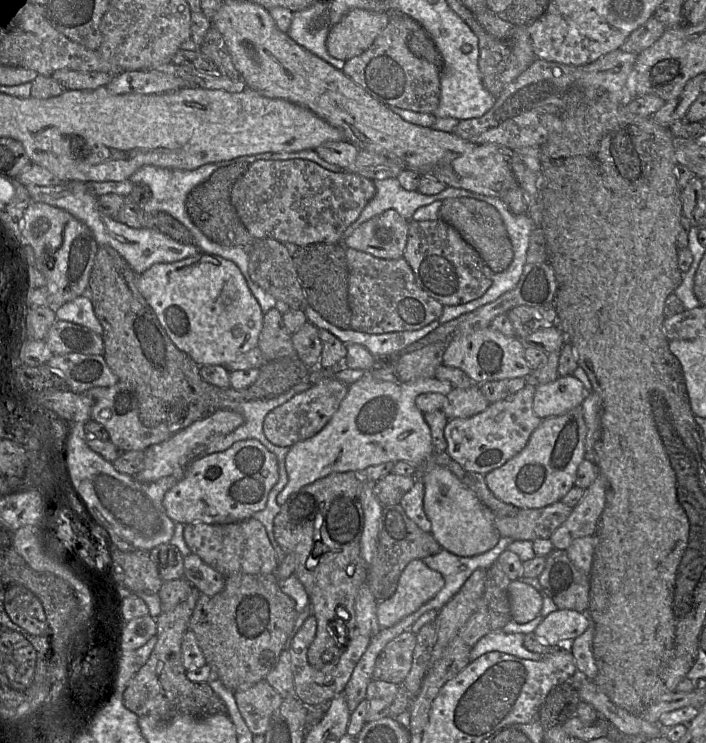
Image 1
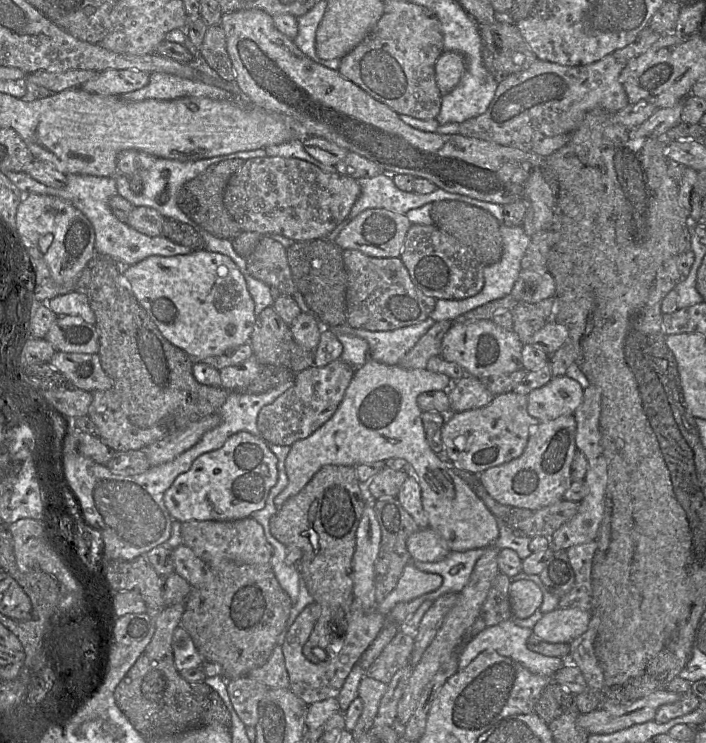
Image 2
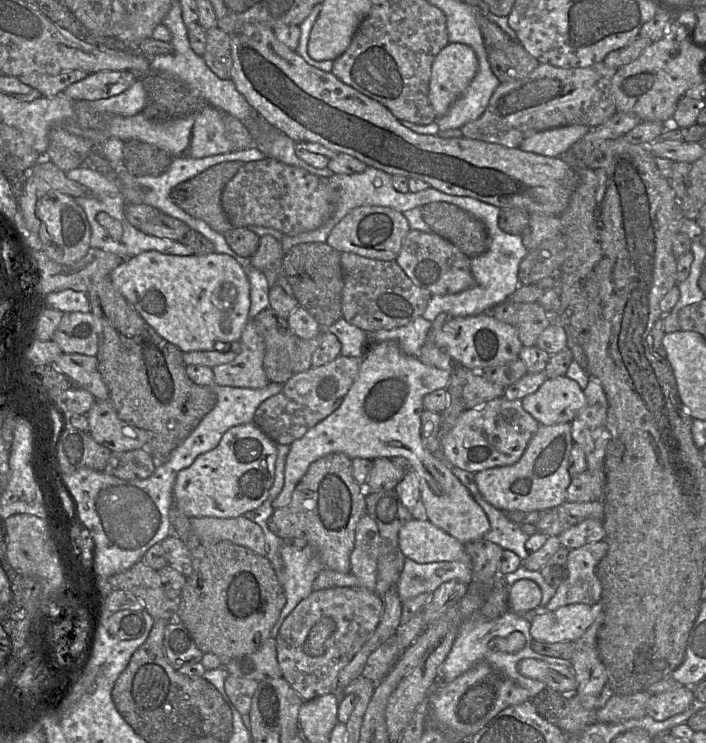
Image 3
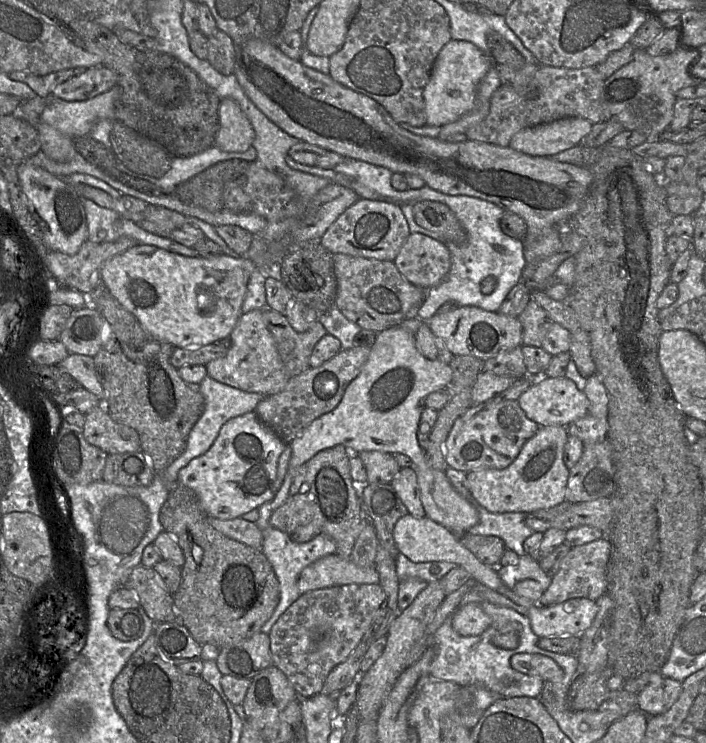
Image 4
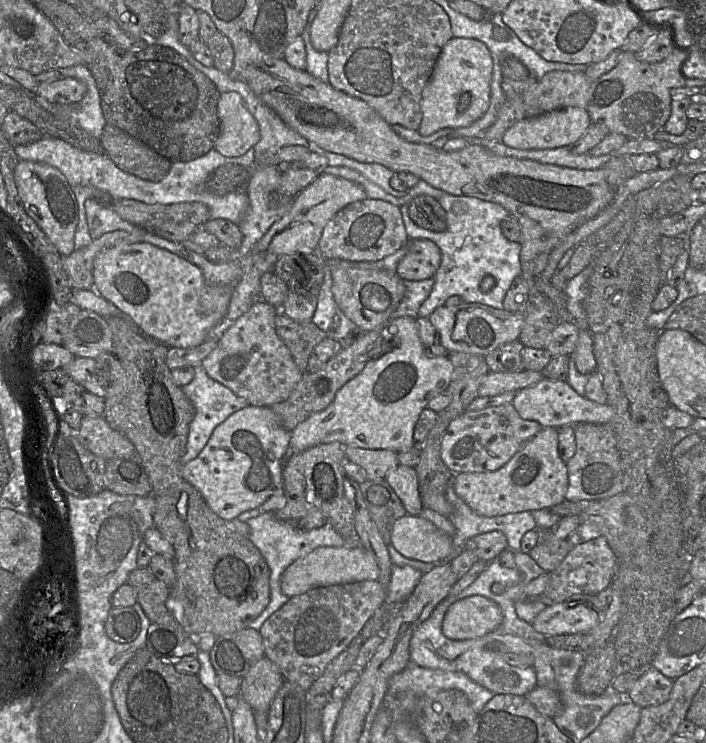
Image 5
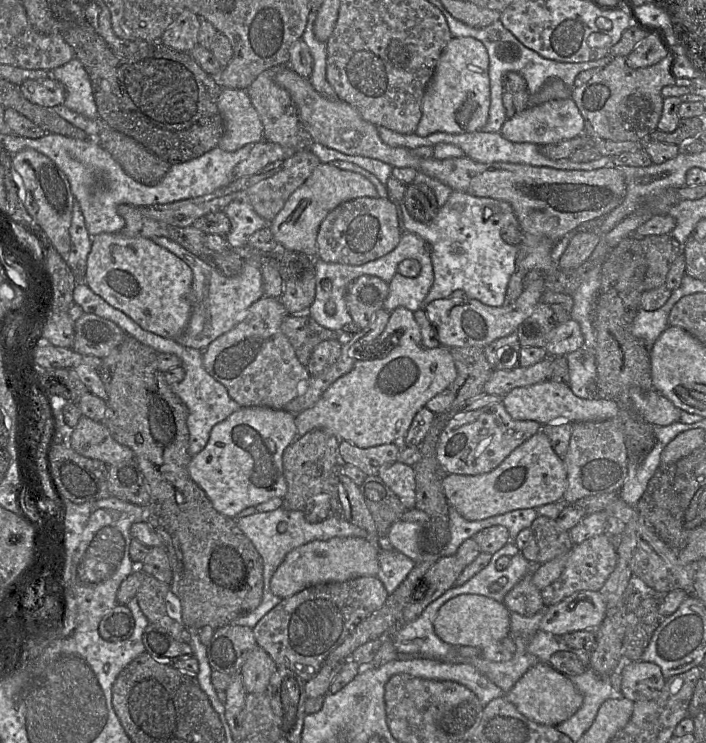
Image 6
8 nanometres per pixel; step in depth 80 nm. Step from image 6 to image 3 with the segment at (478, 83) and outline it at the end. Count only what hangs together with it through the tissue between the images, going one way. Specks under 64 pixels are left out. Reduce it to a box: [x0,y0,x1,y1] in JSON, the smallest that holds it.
[429,43,478,118]

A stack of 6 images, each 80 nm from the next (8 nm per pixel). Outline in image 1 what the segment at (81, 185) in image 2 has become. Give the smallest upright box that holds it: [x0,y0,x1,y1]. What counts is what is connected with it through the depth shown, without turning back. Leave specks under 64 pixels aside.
[25,180,200,274]

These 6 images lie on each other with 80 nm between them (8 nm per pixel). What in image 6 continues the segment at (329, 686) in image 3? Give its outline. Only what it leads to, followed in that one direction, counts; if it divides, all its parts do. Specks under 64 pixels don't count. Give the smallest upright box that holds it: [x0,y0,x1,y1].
[252,576,388,682]

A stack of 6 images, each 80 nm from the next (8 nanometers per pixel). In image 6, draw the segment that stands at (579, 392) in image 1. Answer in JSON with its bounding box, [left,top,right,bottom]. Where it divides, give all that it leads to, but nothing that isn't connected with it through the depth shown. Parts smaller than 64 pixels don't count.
[502,380,619,425]

